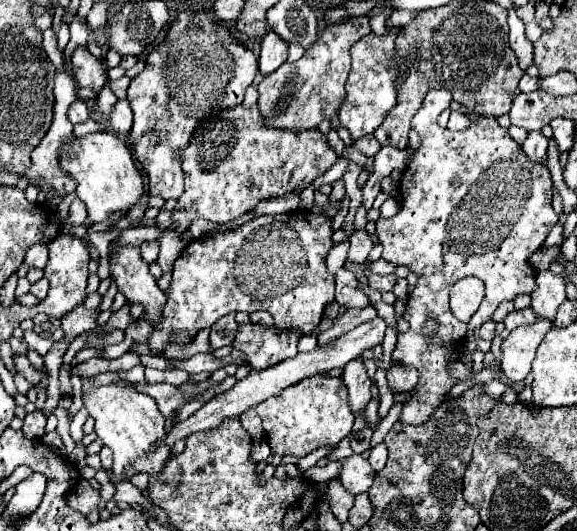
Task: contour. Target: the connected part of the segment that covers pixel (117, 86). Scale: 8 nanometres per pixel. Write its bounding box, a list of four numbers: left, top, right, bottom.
[107,75,131,99]

